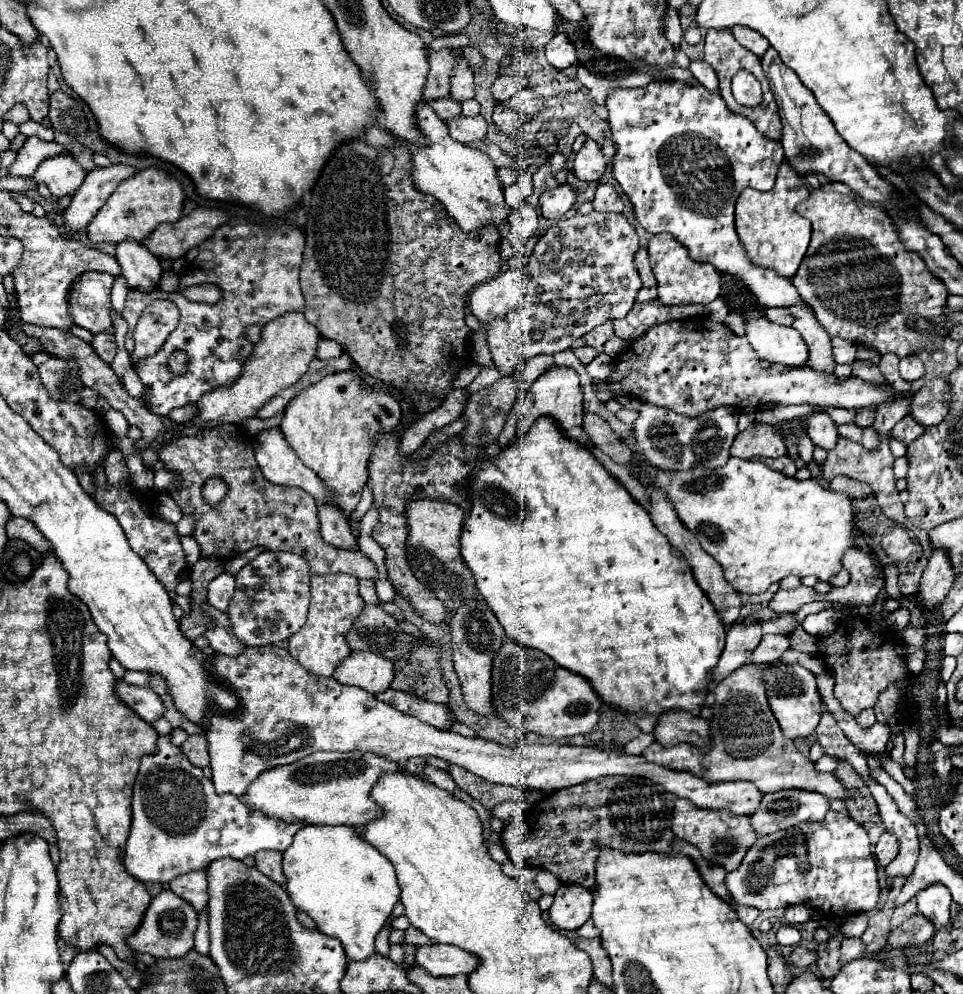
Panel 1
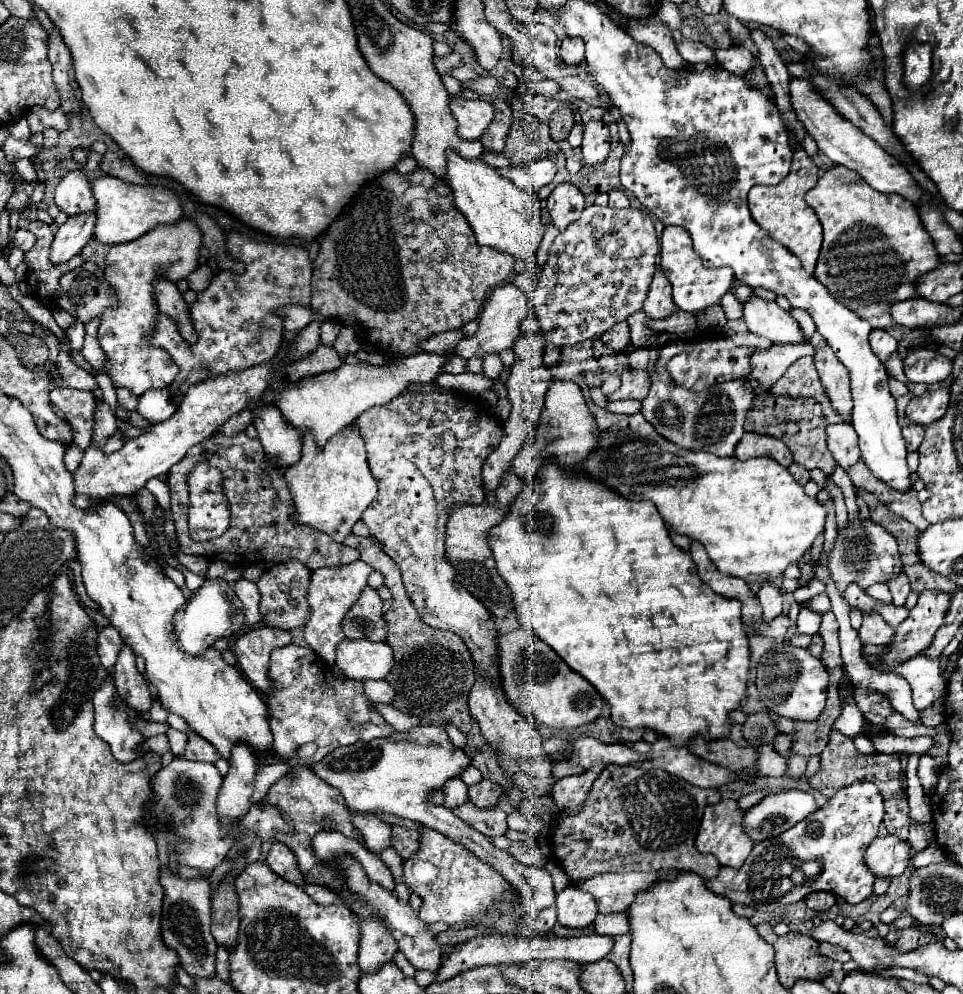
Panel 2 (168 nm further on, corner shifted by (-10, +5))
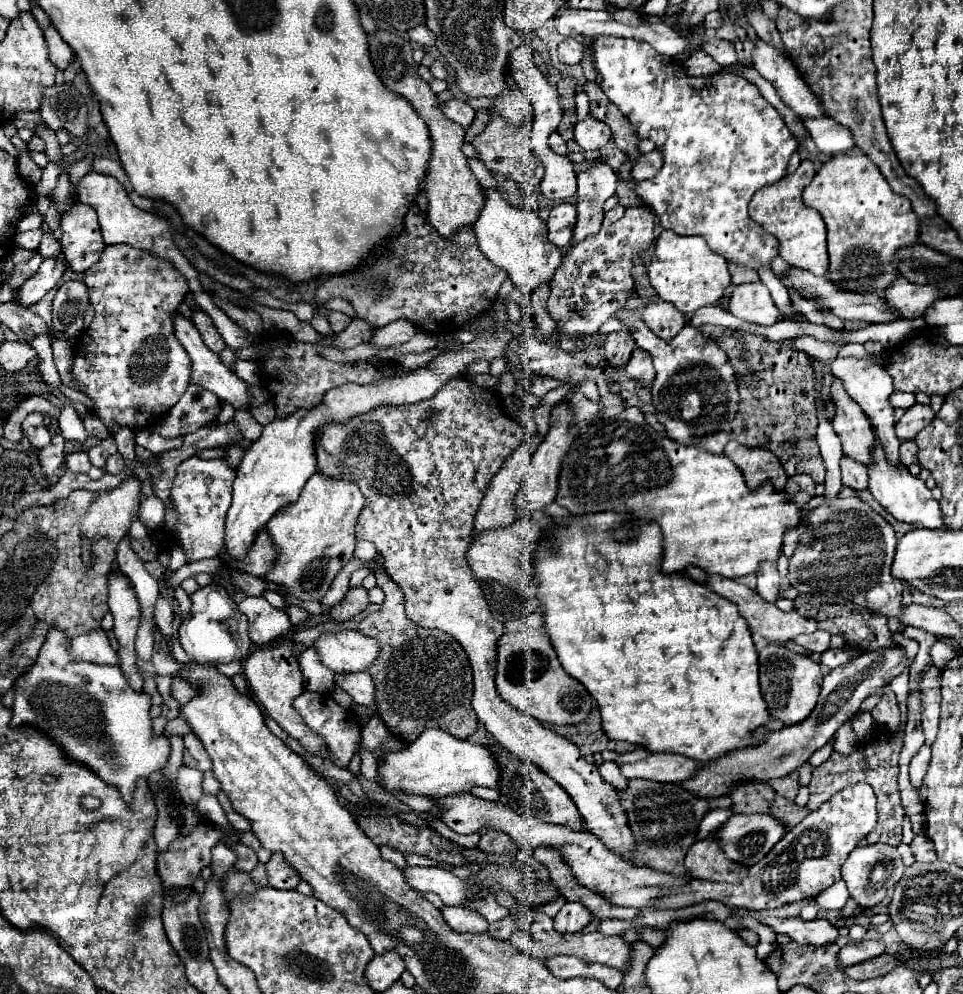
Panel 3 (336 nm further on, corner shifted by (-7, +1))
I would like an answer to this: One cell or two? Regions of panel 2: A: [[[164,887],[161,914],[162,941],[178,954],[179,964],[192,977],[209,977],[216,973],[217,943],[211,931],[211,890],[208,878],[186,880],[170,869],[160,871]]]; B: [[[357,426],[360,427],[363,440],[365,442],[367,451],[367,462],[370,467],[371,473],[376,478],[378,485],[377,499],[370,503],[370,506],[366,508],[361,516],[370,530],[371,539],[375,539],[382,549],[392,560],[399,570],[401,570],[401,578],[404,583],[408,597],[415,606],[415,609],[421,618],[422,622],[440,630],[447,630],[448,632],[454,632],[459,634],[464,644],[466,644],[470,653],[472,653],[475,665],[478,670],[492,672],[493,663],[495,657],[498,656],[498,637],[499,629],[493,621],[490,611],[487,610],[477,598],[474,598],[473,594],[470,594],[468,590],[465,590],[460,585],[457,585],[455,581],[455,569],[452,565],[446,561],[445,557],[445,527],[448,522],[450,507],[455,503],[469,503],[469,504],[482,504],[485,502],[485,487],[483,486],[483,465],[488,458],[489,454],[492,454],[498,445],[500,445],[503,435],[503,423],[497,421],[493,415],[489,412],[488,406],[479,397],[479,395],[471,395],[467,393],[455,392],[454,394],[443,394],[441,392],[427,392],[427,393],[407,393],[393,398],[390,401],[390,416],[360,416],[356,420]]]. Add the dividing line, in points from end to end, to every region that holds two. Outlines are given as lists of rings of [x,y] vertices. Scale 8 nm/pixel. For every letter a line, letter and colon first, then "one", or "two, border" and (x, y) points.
A: one
B: one

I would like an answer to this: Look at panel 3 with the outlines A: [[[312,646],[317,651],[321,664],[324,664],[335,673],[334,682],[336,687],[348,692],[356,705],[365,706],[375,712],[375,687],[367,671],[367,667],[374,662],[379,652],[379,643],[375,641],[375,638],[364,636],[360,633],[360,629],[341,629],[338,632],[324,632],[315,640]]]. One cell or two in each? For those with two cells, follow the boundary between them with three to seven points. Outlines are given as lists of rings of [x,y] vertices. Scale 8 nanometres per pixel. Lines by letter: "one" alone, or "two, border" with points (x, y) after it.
A: two, border (366, 671), (350, 672), (335, 673)

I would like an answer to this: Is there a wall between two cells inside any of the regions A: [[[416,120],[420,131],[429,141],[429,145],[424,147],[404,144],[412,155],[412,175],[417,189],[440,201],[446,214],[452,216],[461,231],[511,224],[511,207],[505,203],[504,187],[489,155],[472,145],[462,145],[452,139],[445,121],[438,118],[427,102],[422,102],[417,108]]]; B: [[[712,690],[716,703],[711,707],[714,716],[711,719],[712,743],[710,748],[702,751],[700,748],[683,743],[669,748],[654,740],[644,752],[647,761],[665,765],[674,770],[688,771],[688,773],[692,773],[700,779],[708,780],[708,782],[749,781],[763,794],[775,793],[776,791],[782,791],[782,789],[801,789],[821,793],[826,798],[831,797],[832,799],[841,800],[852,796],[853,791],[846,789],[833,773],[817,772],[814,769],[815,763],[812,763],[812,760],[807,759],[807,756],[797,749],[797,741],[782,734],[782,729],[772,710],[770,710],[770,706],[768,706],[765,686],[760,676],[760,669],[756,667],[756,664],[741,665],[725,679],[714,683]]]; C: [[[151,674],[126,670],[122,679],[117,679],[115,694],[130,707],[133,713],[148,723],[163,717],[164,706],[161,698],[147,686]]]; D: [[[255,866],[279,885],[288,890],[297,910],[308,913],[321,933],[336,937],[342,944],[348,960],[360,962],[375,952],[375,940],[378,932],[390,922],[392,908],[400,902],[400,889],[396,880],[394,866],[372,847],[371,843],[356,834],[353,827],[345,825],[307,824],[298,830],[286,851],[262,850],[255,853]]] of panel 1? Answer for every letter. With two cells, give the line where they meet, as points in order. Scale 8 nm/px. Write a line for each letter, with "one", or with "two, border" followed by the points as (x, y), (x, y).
A: one
B: one
C: two, border (120, 680), (134, 685), (146, 686)
D: two, border (283, 852), (282, 872), (286, 878), (285, 886)

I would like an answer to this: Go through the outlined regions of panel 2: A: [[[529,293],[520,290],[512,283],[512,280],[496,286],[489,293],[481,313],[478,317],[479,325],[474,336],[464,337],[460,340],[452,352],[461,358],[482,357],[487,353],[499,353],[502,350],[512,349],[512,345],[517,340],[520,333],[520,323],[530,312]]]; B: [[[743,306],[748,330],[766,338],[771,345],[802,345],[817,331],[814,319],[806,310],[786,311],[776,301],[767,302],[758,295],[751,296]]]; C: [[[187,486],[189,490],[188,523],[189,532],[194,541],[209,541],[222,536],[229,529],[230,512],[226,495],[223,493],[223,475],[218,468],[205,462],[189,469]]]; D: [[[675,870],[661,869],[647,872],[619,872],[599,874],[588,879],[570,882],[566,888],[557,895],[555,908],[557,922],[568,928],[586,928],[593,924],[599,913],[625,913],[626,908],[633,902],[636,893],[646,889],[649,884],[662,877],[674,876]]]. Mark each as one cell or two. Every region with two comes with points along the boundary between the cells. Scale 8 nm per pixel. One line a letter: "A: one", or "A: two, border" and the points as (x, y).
A: one
B: two, border (787, 312), (798, 323), (806, 339)
C: one
D: two, border (574, 884), (587, 890), (593, 896), (599, 912)

